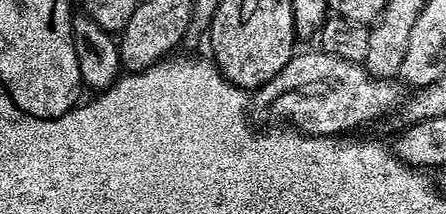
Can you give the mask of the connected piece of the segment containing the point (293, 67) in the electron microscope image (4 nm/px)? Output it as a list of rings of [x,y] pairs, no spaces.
[[[299,51],[273,79],[259,86],[253,97],[253,113],[275,121],[271,123],[290,123],[312,137],[347,135],[362,121],[378,122],[400,104],[395,84],[391,79],[372,77],[362,64],[345,61],[334,53]]]

